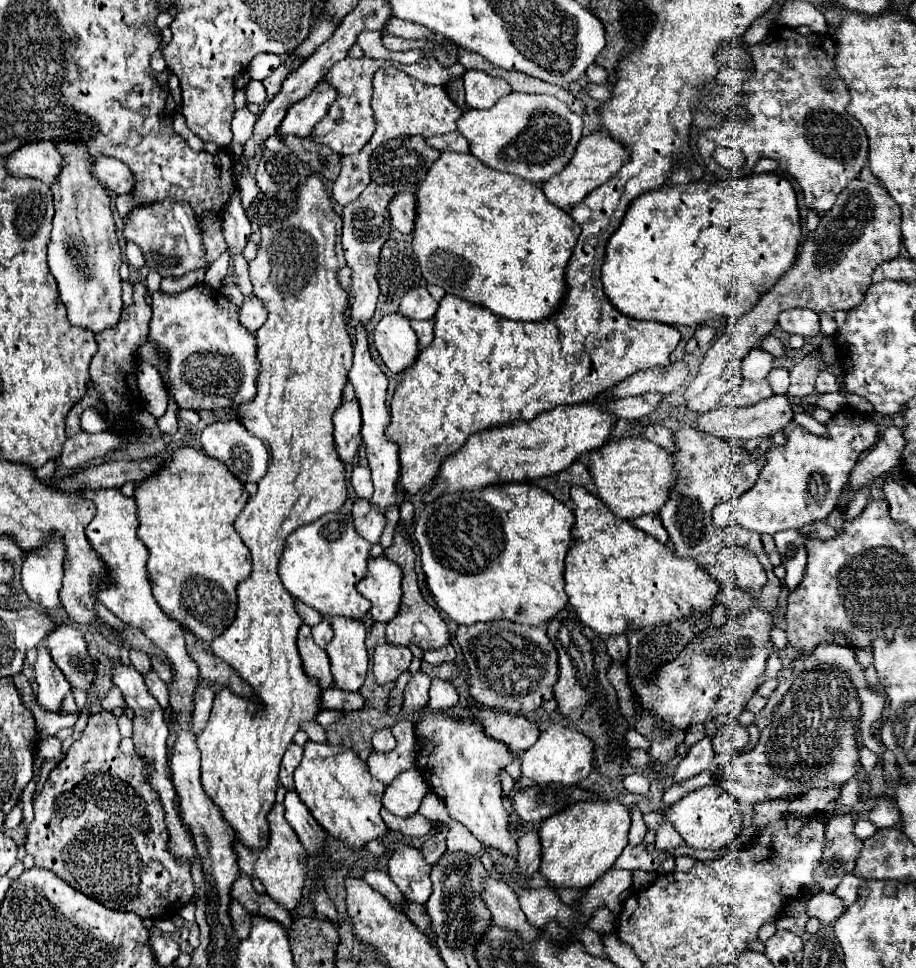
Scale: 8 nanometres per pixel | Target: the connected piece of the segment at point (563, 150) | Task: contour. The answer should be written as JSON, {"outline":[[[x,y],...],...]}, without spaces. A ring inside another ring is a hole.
{"outline":[[[512,92],[488,110],[466,108],[458,120],[458,130],[470,142],[470,152],[486,166],[544,184],[572,160],[582,138],[582,118],[554,96]]]}

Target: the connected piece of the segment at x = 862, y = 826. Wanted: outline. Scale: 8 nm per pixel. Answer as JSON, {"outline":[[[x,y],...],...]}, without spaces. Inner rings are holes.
{"outline":[[[860,820],[860,822],[856,822],[856,826],[854,826],[854,834],[856,834],[860,840],[866,840],[866,838],[874,836],[874,832],[876,832],[876,828],[874,828],[874,824],[872,824],[870,820]]]}

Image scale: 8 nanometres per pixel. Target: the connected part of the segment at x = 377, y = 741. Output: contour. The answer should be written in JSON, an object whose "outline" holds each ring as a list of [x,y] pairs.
{"outline":[[[384,728],[384,730],[378,730],[372,738],[372,746],[376,752],[390,752],[394,750],[396,746],[396,740],[392,736],[392,730],[390,728]]]}

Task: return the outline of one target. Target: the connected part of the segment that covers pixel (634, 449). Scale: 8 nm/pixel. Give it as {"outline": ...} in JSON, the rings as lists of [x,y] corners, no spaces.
{"outline":[[[646,438],[610,440],[606,446],[592,452],[590,460],[590,472],[598,488],[598,496],[616,516],[624,520],[634,520],[642,514],[658,514],[668,502],[672,488],[680,482],[674,468],[674,456]]]}

